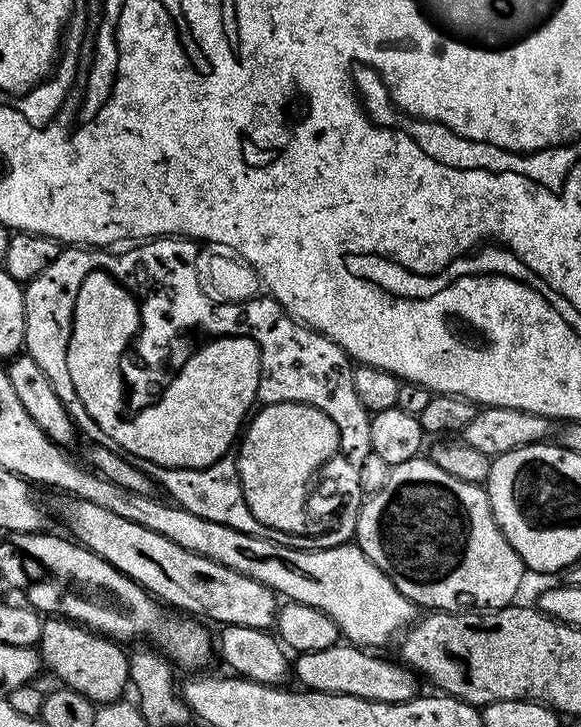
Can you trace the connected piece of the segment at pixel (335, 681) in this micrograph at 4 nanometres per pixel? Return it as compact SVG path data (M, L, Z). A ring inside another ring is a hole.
M341 642L326 650L299 653L294 660L294 676L304 683L301 685L305 689L314 692L333 692L391 704L413 700L418 695L417 673L393 660L383 660L380 654L373 654L351 642Z

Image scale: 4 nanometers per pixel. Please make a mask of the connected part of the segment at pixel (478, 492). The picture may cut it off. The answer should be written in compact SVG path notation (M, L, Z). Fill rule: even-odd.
M431 458L394 464L389 472L384 485L360 506L354 540L366 558L421 609L463 612L509 607L520 592L526 569L494 518L487 491L479 484L462 482L462 478L450 478Z

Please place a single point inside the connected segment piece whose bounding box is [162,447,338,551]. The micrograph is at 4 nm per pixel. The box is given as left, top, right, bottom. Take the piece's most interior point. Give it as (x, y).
(212, 490)

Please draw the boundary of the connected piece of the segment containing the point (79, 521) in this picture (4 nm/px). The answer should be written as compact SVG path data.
M75 498L65 501L64 524L73 532L75 543L88 548L95 556L101 556L171 609L205 621L217 620L220 626L237 624L265 630L273 627L278 596L262 586L262 582L254 582L254 578L246 578L246 574L210 562L210 558L190 554L190 550L174 546L170 538L162 538L162 534L154 534L154 530L146 530L146 526L138 526L138 522L130 522L103 506L94 506L94 502Z

